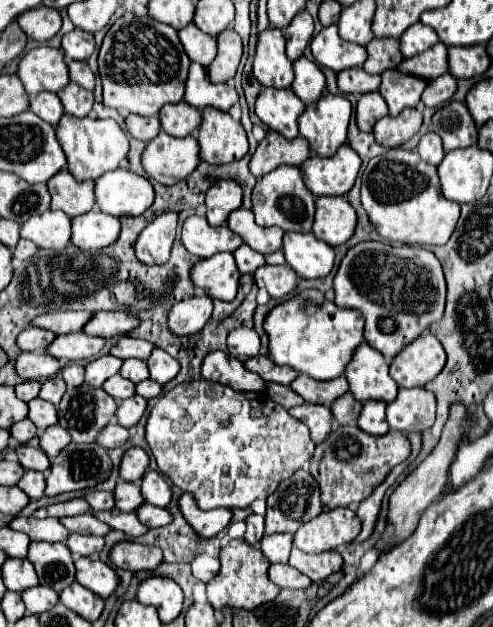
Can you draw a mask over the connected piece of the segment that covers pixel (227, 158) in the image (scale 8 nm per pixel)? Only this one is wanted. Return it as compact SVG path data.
M204 109L196 139L200 143L200 159L212 165L232 163L248 153L248 139L242 123L218 109Z

